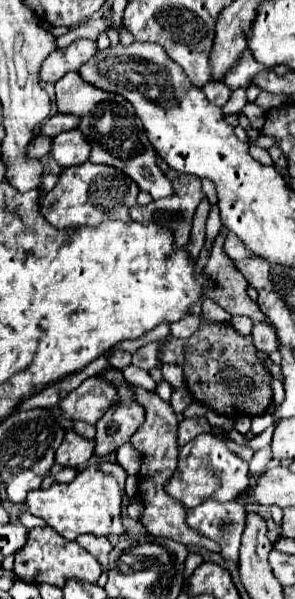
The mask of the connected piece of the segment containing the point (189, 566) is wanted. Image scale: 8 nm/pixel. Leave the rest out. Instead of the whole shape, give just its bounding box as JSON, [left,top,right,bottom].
[184,552,203,580]

